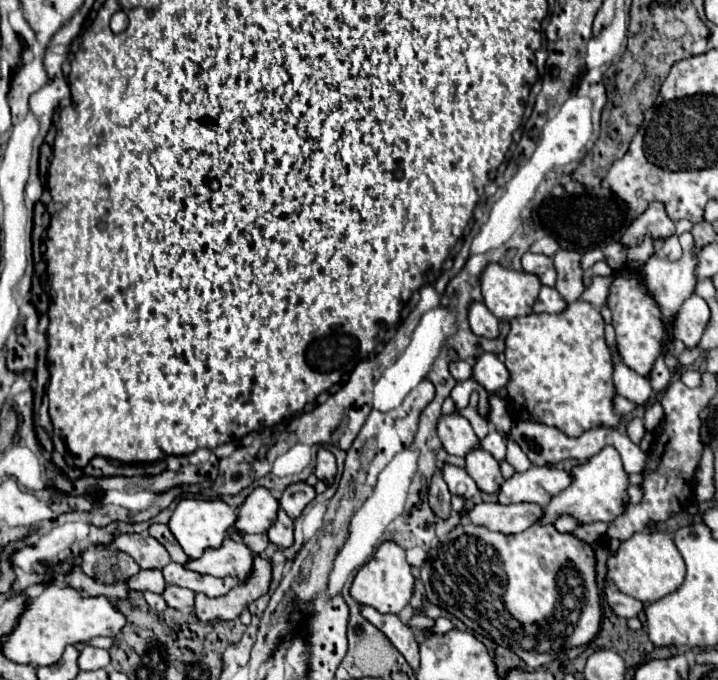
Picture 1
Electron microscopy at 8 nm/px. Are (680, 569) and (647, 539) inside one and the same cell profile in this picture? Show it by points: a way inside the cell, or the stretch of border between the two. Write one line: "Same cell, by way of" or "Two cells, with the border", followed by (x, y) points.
Same cell, by way of (669, 569)

